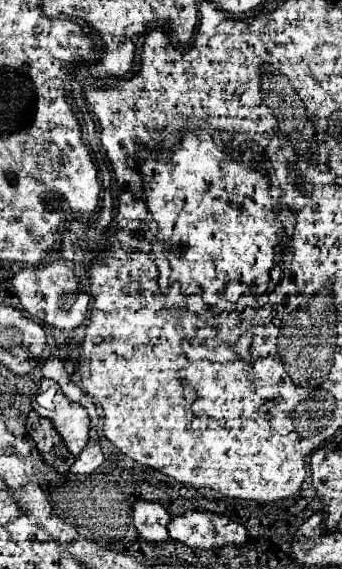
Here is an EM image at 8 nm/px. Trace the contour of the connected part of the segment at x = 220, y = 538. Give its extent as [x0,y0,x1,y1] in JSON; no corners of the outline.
[169,511,247,549]

